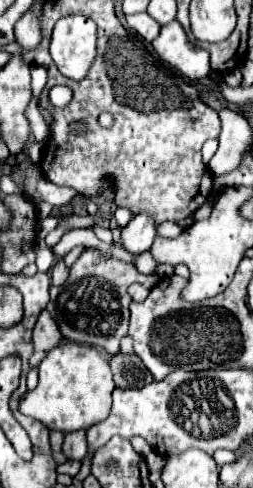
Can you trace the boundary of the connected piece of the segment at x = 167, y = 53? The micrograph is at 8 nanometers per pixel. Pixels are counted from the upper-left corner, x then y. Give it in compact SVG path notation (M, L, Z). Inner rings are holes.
M171 21L161 27L159 37L153 41L155 51L171 67L179 69L187 79L203 79L209 69L209 53L193 45L179 21Z

